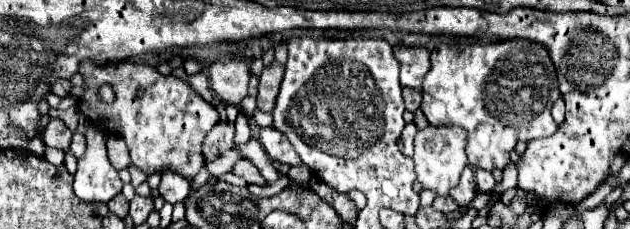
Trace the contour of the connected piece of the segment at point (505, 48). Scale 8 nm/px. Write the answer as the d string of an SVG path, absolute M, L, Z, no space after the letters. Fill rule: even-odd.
M511 39L503 43L475 43L467 47L441 43L431 53L431 69L423 79L423 103L421 111L429 119L431 125L461 125L467 131L467 157L473 169L503 169L510 163L510 153L517 141L533 141L541 137L553 135L553 119L543 117L545 111L551 111L553 103L561 97L559 83L555 77L555 67L549 59L545 47L531 43L527 39ZM517 95L533 95L537 99L537 107L509 105L509 99L517 99Z

